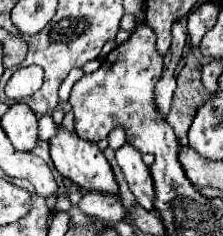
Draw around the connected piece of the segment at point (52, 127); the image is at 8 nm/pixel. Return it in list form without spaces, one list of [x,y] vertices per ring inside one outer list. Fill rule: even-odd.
[[[48,113],[48,115],[42,115],[42,117],[38,119],[38,139],[48,141],[50,135],[56,135],[56,123],[52,121],[52,117],[50,117],[50,113]]]

